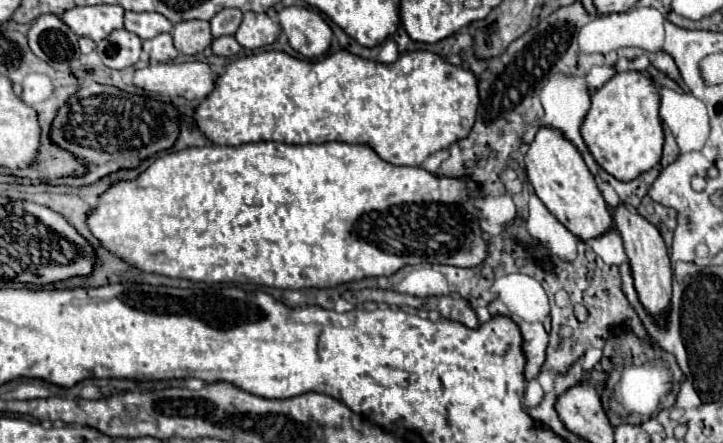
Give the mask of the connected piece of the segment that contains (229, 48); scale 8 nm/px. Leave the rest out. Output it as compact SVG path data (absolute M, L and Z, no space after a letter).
M223 36L223 38L213 38L211 50L217 56L235 56L241 50L241 46L233 36Z

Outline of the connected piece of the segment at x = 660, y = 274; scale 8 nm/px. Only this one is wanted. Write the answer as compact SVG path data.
M617 204L613 210L613 220L615 220L615 228L619 230L619 234L623 238L623 246L625 246L625 252L629 256L629 262L631 262L635 290L639 294L639 300L657 318L657 322L663 324L663 316L669 308L671 280L673 280L673 270L671 270L667 246L665 246L659 230L657 230L657 226L647 222L641 214L631 210L629 206Z

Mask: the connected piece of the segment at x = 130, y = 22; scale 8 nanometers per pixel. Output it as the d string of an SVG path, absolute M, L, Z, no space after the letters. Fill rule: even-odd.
M125 12L125 28L137 34L141 40L149 40L157 34L171 32L173 22L157 12Z

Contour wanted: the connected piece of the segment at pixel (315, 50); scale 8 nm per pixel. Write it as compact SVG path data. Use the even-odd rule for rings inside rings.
M289 6L279 12L281 30L287 34L289 44L305 58L317 58L329 50L331 28L315 10Z

